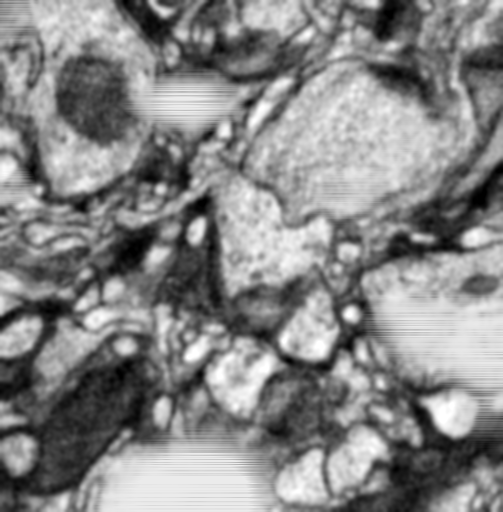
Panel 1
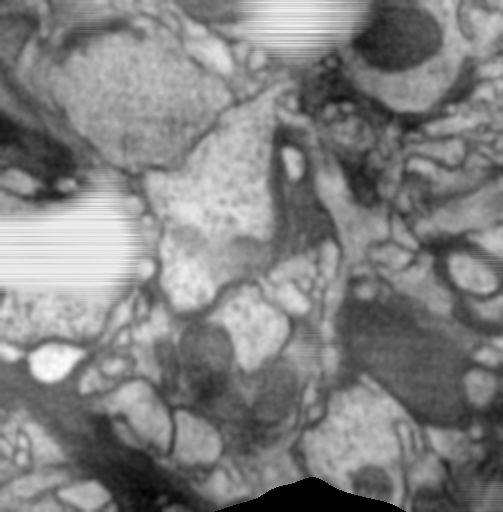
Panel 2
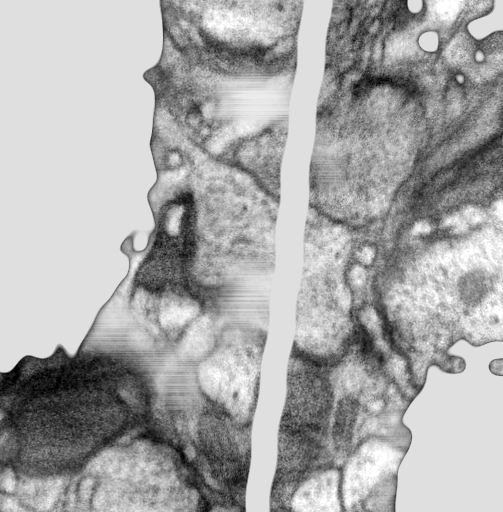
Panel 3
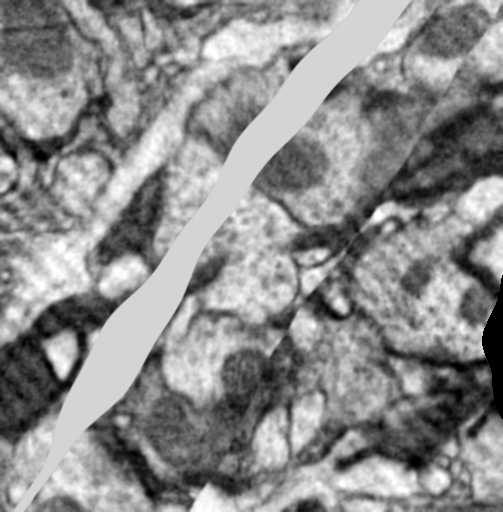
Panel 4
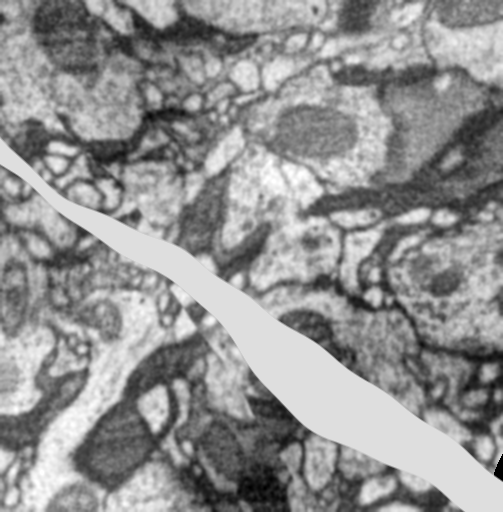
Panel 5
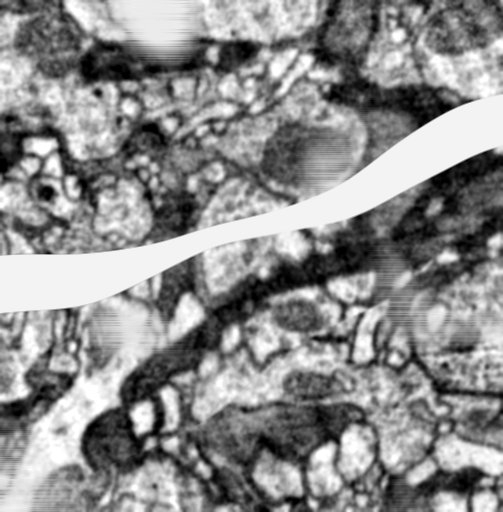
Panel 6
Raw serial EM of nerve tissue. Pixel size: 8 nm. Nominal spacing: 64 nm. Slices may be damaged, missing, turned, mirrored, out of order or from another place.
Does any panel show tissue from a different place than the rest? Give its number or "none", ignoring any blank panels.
none

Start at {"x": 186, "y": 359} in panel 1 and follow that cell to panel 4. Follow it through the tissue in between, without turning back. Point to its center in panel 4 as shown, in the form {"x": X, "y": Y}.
{"x": 180, "y": 324}

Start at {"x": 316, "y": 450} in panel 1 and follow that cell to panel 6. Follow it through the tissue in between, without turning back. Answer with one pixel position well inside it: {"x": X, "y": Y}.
{"x": 320, "y": 470}

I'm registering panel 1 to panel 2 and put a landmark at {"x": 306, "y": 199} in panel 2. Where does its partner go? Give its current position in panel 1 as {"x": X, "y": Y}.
{"x": 186, "y": 264}

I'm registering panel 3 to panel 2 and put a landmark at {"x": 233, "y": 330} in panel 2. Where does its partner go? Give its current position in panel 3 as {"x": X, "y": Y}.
{"x": 253, "y": 379}

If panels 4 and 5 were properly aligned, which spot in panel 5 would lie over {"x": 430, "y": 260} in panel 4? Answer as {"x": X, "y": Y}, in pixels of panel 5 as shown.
{"x": 468, "y": 261}

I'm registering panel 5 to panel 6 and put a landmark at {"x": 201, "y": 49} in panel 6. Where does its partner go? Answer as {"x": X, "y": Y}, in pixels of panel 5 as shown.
{"x": 208, "y": 34}

